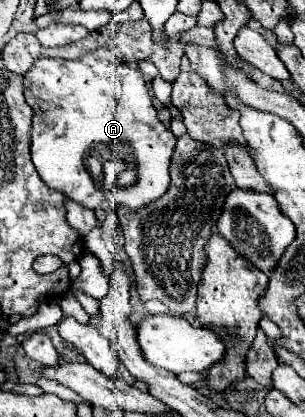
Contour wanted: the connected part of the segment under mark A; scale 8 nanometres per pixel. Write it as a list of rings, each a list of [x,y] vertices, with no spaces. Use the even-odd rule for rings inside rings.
[[[99,48],[77,60],[39,58],[23,78],[25,98],[35,112],[31,130],[31,158],[39,176],[49,188],[63,192],[73,202],[91,210],[95,210],[95,204],[101,204],[101,190],[113,204],[123,204],[131,210],[139,210],[159,200],[169,190],[169,166],[177,138],[159,120],[149,96],[149,88],[137,68],[127,66],[109,50]],[[127,172],[133,172],[135,176],[131,186],[123,184],[123,174]]]

